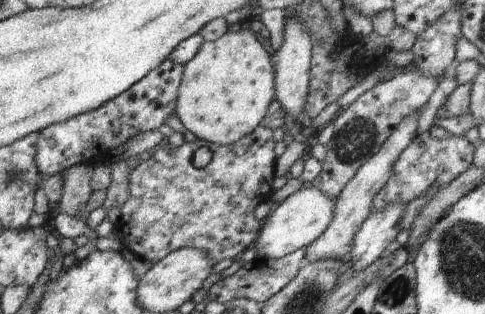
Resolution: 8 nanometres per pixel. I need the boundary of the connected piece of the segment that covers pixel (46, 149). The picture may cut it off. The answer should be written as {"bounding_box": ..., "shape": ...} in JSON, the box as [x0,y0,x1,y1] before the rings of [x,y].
{"bounding_box":[36,58,184,176],"shape":[[[168,58],[158,69],[102,107],[43,129],[39,132],[36,147],[40,174],[53,176],[76,164],[114,163],[112,156],[116,156],[116,150],[139,133],[160,129],[164,123],[168,123],[172,113],[176,115],[183,75],[184,66]]]}

